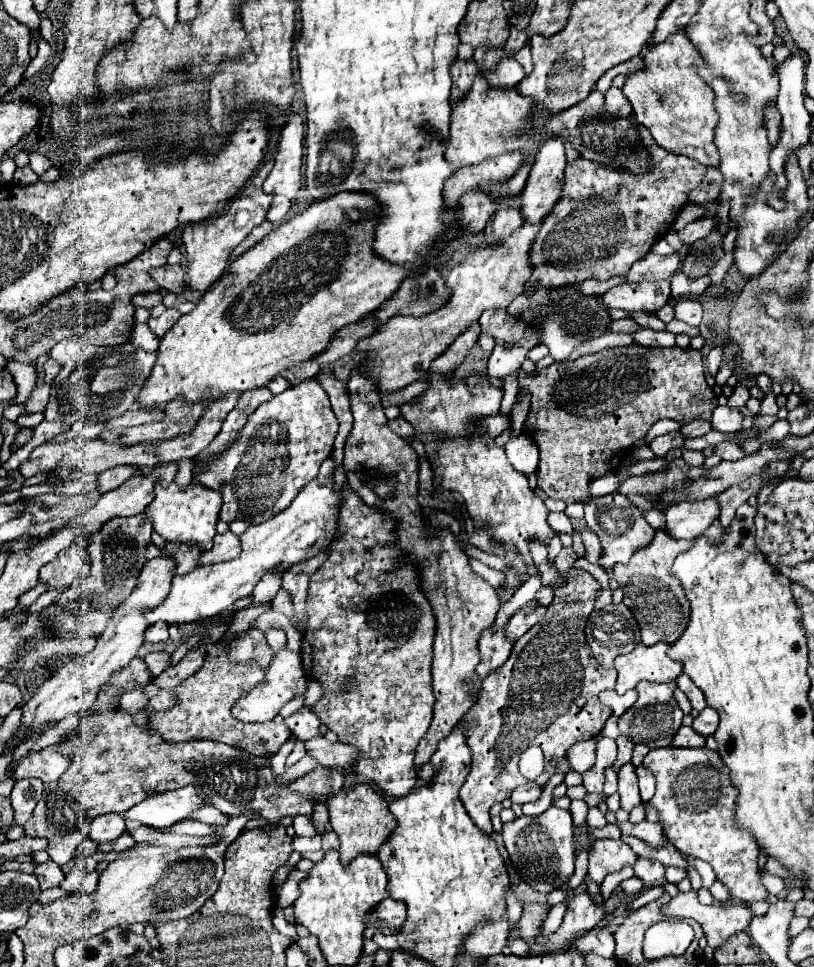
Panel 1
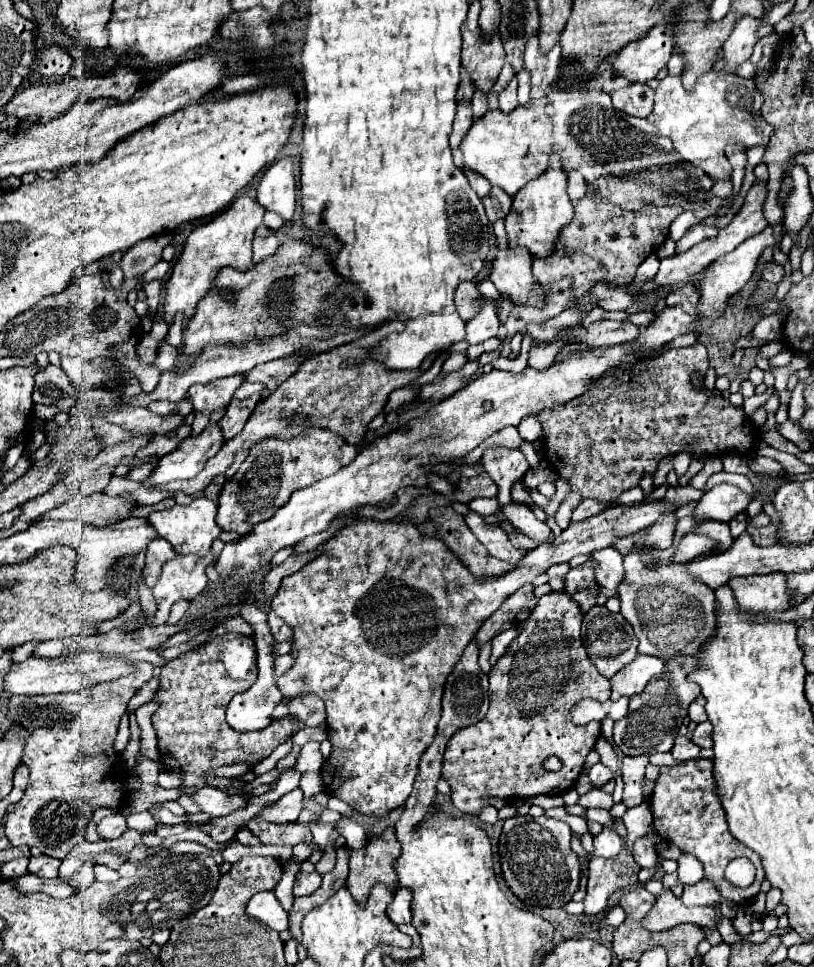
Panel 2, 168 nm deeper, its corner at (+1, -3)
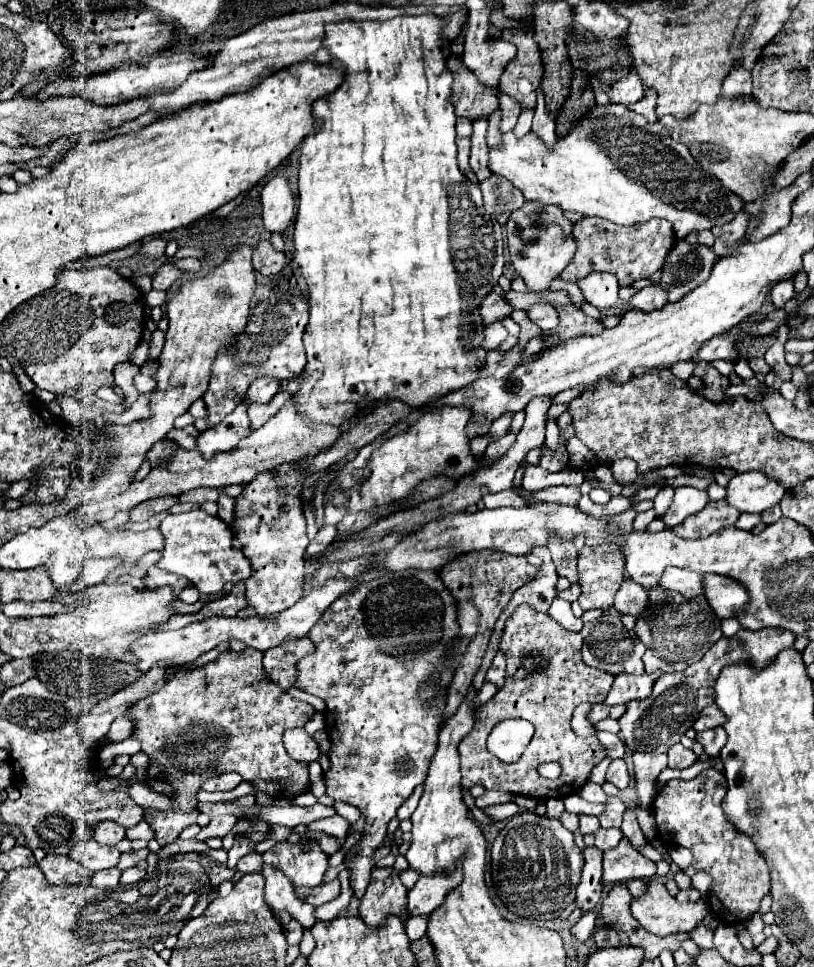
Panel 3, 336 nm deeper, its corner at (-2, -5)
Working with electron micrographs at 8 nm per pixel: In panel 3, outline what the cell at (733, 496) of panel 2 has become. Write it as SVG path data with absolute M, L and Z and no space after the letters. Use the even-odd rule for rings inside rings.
M750 471L730 479L726 501L742 513L762 513L764 509L778 505L784 493L786 489L778 485L778 481L774 481L772 477Z

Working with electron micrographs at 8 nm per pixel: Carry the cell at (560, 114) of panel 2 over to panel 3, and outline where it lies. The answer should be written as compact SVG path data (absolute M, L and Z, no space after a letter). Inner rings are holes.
M604 105L594 107L592 115L582 117L572 131L556 143L554 149L548 149L534 133L516 139L512 131L504 133L504 149L490 151L490 171L502 175L518 187L526 201L540 201L546 205L560 205L562 209L578 211L582 215L602 217L618 225L638 225L646 223L652 217L666 219L672 223L672 229L678 239L688 237L694 231L712 229L734 219L742 211L744 203L738 195L730 193L714 175L706 173L698 161L690 155L686 145L674 143L666 127L660 123L646 123L642 115L636 115L626 105Z

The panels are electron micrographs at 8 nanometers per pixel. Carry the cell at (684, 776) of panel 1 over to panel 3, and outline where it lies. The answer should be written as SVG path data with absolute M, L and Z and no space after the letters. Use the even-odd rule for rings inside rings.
M710 767L696 779L672 779L660 787L654 801L654 817L658 823L658 839L664 845L680 845L692 851L694 859L686 875L706 871L714 879L710 893L710 907L718 921L738 925L758 911L762 897L770 889L770 873L766 861L756 851L748 835L740 833L722 813L722 797L726 795L726 777L722 771Z

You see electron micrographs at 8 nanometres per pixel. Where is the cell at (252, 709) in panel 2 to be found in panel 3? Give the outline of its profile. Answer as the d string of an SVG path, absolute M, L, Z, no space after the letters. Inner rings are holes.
M260 473L236 499L236 523L232 525L232 531L242 543L244 555L256 569L252 577L246 579L246 599L260 617L276 615L292 607L302 597L306 581L304 551L308 547L308 535L306 519L298 501L300 491L302 473ZM280 487L284 487L284 493Z

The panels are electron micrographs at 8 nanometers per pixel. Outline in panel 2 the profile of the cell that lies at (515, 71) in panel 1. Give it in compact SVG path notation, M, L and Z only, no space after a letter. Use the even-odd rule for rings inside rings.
M513 79L501 93L499 93L499 109L509 113L517 107L517 79Z

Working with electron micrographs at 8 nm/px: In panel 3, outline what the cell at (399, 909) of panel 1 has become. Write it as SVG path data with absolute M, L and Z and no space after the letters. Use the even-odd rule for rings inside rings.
M462 869L454 871L452 877L446 873L436 873L434 877L420 877L414 889L408 891L408 913L410 915L428 915L432 913L446 897L454 885L462 883Z

